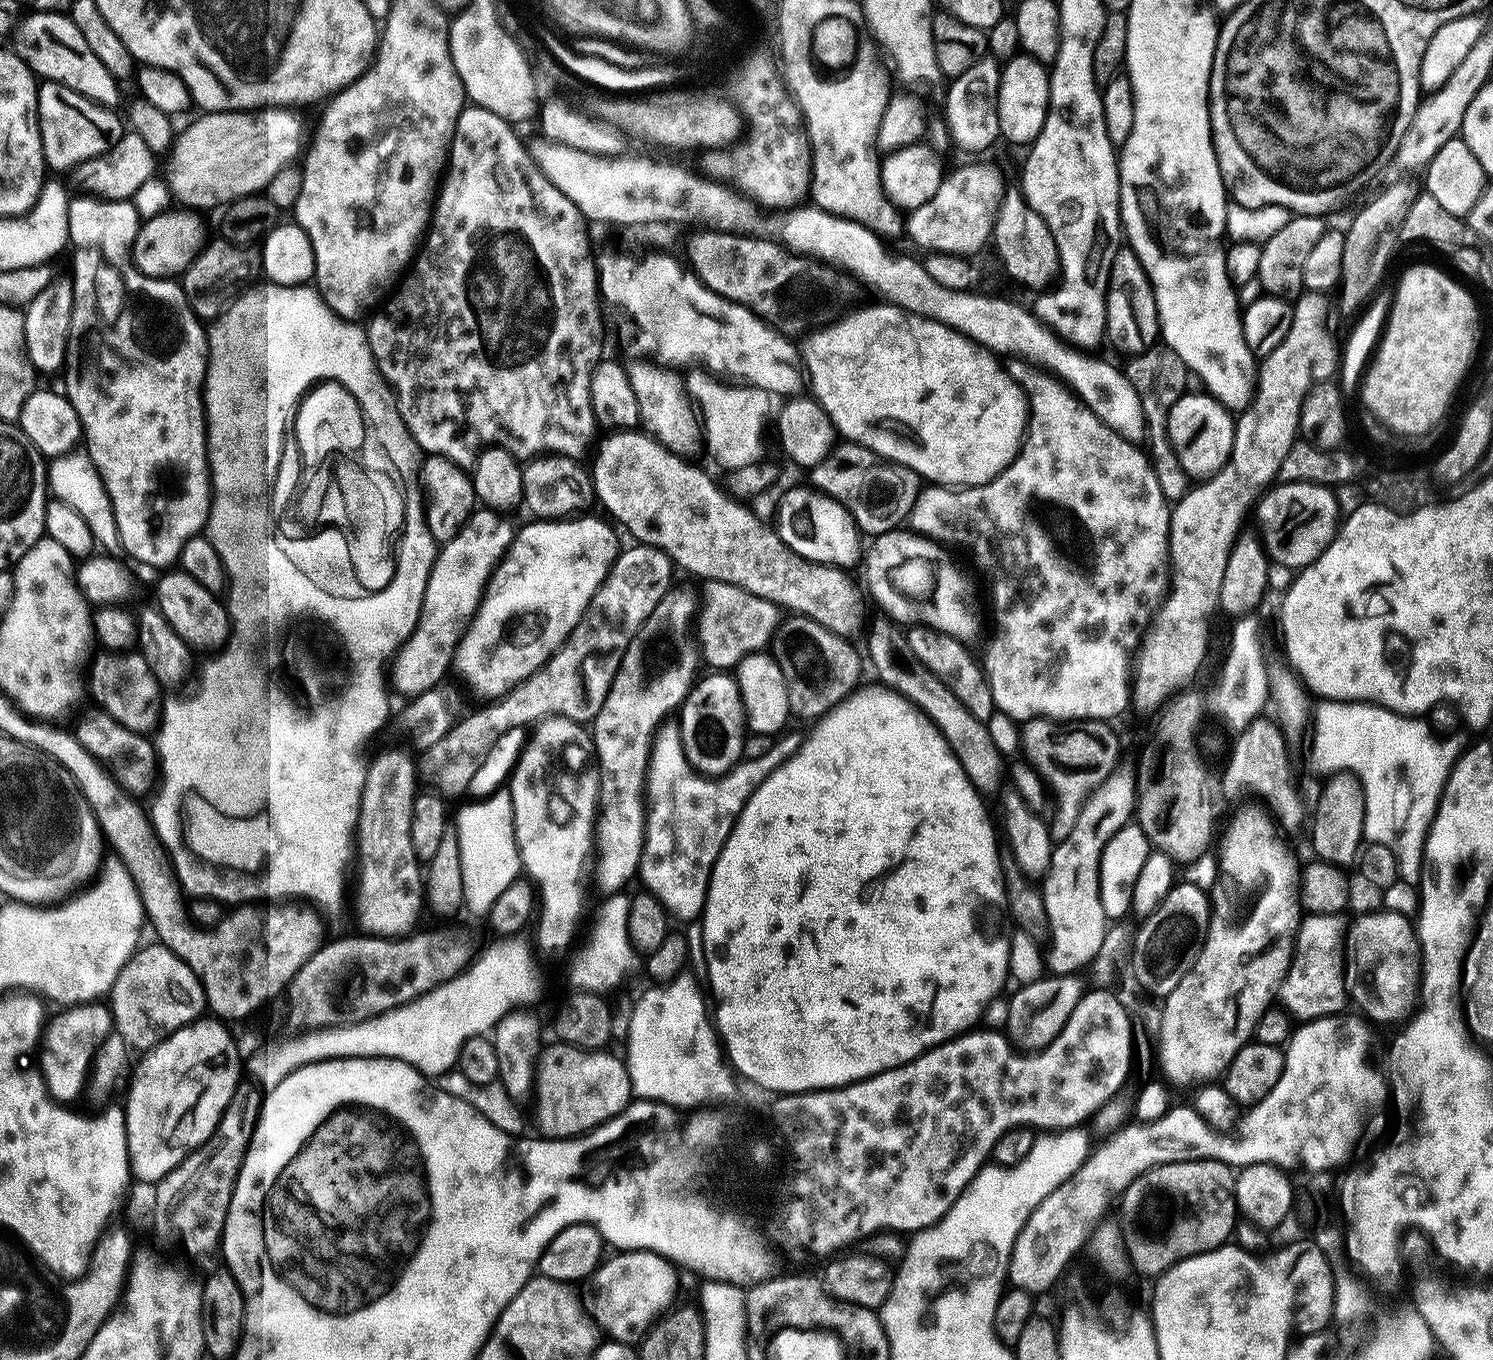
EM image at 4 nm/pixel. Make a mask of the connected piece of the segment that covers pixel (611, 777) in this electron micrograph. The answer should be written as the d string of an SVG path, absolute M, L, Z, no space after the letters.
M673 586L673 587L671 587L671 588L669 588L669 589L668 589L668 592L667 592L667 594L666 594L666 595L665 595L665 596L664 596L664 597L663 597L663 598L662 598L662 602L658 602L658 606L657 606L657 607L656 607L656 608L655 608L655 609L654 609L654 611L653 611L653 612L652 612L652 613L651 613L651 614L650 614L650 618L646 618L646 622L645 622L645 623L644 623L644 624L643 624L643 626L641 626L641 628L640 628L640 629L639 629L639 630L638 630L638 634L637 634L637 635L636 635L636 636L635 636L635 638L634 638L634 639L633 639L633 640L632 640L632 641L631 641L631 642L630 642L630 646L629 646L629 647L628 647L628 649L627 649L627 650L626 650L626 654L625 654L625 655L624 655L624 657L623 657L623 658L622 658L622 662L621 662L621 663L620 663L620 665L619 665L619 666L618 666L618 670L617 670L617 671L616 671L616 673L615 673L615 674L614 674L614 682L613 682L613 683L612 683L612 685L611 685L611 686L610 686L610 690L609 690L609 691L608 691L608 693L607 693L607 694L606 694L606 702L602 702L602 710L598 710L598 714L597 714L597 715L596 715L596 718L595 718L595 720L593 720L593 721L591 721L591 724L590 724L590 735L591 735L591 737L592 737L592 742L593 742L593 745L594 745L594 760L595 760L595 763L596 763L596 764L597 764L597 765L598 765L598 779L599 779L599 781L600 781L600 799L599 799L599 801L598 801L598 811L597 811L597 813L596 813L596 821L595 821L595 823L594 823L594 852L595 852L595 856L596 856L596 853L597 853L597 856L596 856L596 868L597 868L597 870L598 870L598 871L600 871L600 888L601 888L601 890L602 890L602 891L603 891L603 892L602 892L602 893L604 893L604 894L611 894L611 893L619 893L619 892L620 892L620 891L621 891L621 889L623 889L623 888L624 888L624 886L623 886L623 884L624 884L624 883L626 883L626 882L627 882L627 880L628 880L628 879L630 879L630 878L631 878L631 876L632 876L632 879L633 879L633 877L635 877L635 876L636 876L636 875L637 875L637 872L638 872L638 869L639 869L639 867L640 867L640 851L641 851L641 849L643 849L643 848L644 848L644 822L645 822L645 819L646 819L646 808L645 808L645 805L644 805L644 804L643 804L643 801L642 801L642 795L643 795L643 794L644 794L644 793L645 793L645 790L646 790L646 767L647 767L647 765L648 765L648 753L649 753L649 751L650 751L650 743L651 743L651 742L652 742L652 740L653 740L653 738L654 738L654 731L655 731L655 730L656 730L656 729L657 729L657 728L658 728L658 727L659 727L659 726L660 726L660 725L661 725L661 722L662 722L662 721L663 721L663 720L664 720L664 719L665 719L665 717L664 717L664 718L663 718L663 716L664 716L664 715L666 715L666 714L667 714L667 712L672 712L672 713L675 713L675 712L676 712L676 711L677 711L677 709L679 709L679 707L680 707L680 705L681 705L681 704L683 704L683 702L684 702L684 699L685 699L685 698L686 698L686 697L687 697L687 696L688 696L688 692L689 692L689 690L690 690L690 689L691 689L691 688L692 688L692 685L693 685L693 683L694 683L694 681L695 681L695 680L696 680L696 679L697 679L697 676L698 676L698 671L697 671L697 672L696 672L696 660L697 660L697 664L698 664L698 652L697 652L697 649L696 649L696 648L695 648L695 647L694 647L694 644L693 644L693 641L692 641L692 640L691 640L691 639L690 639L690 636L689 636L689 630L690 630L690 620L689 620L689 624L688 624L688 614L689 614L689 613L690 613L690 612L691 612L691 610L692 610L692 613L693 613L693 610L694 610L694 604L693 604L693 608L692 608L692 592L691 592L691 590L690 590L690 589L688 589L688 588L679 588L679 586Z

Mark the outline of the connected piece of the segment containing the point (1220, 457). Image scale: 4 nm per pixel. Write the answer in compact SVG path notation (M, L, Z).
M1207 394L1181 396L1168 415L1168 443L1182 462L1182 470L1196 482L1211 480L1225 468L1232 458L1235 433L1233 413Z

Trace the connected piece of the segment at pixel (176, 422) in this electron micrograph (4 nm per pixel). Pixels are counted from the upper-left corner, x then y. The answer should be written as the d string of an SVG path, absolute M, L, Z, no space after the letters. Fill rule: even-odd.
M81 197L69 199L69 241L72 252L72 272L70 271L70 279L72 282L72 293L74 294L74 306L72 307L72 317L70 318L70 330L68 331L68 354L66 363L62 369L62 377L64 376L64 388L66 398L72 404L72 410L75 419L80 425L83 443L86 445L88 456L94 462L94 466L98 470L98 474L102 478L102 482L106 486L106 494L112 503L114 510L114 518L118 522L118 534L120 535L119 547L125 548L134 559L140 564L145 564L148 568L162 568L160 570L168 570L179 561L182 554L182 546L186 546L186 542L191 536L201 535L205 531L208 522L208 511L212 508L212 482L208 470L208 434L206 431L206 417L204 415L204 375L208 369L208 334L205 325L202 323L199 316L192 312L192 307L188 305L188 299L184 293L183 287L175 279L172 278L157 278L155 276L147 276L142 274L136 268L136 264L132 260L132 243L136 241L136 232L140 229L142 219L135 210L132 202L127 200L97 200L91 197Z

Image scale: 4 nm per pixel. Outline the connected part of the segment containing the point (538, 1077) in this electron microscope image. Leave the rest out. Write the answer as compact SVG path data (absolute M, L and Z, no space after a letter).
M552 1042L552 1045L545 1047L541 1051L535 1065L534 1065L534 1094L536 1092L536 1124L540 1127L539 1135L544 1138L551 1138L554 1140L566 1140L573 1136L583 1136L584 1133L592 1131L593 1128L604 1124L610 1118L617 1116L623 1108L628 1107L630 1101L633 1099L634 1093L632 1091L632 1083L628 1077L628 1066L623 1059L620 1060L616 1056L611 1056L608 1050L585 1050L576 1048L572 1044L563 1042Z

